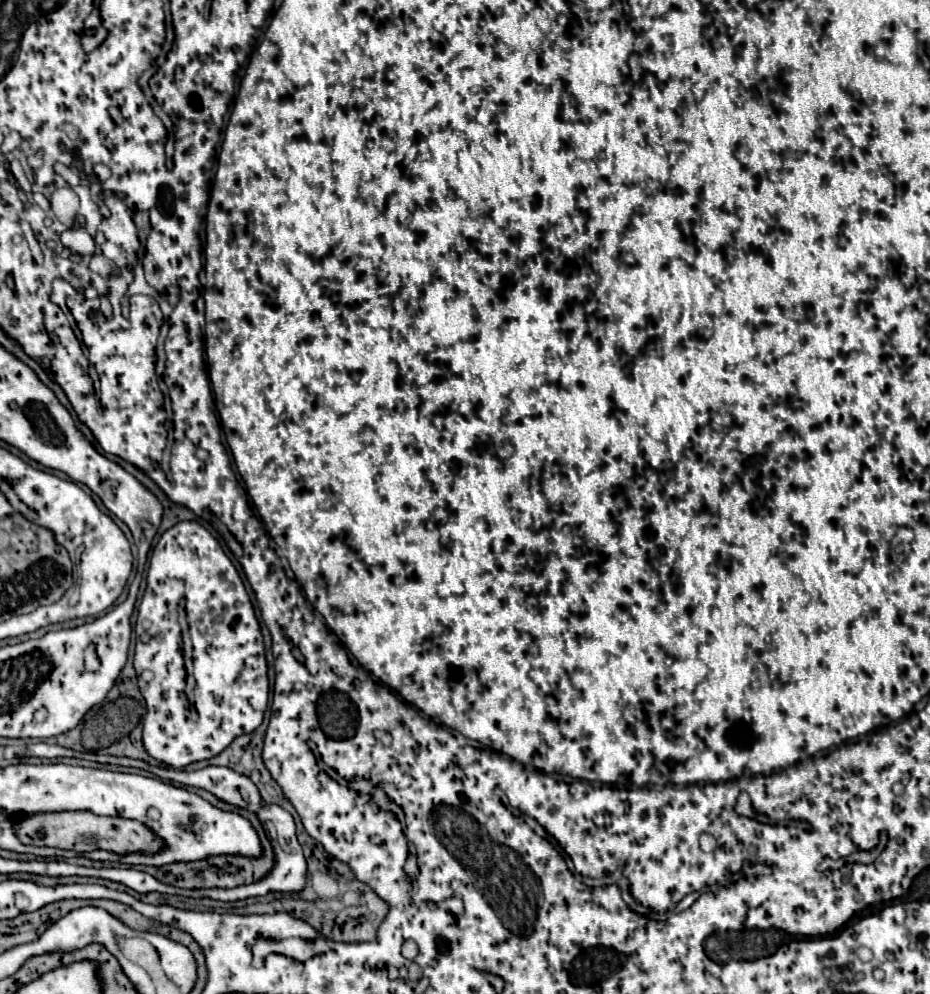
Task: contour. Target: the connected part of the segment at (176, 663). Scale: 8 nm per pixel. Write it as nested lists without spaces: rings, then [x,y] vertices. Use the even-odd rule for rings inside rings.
[[[178,522],[170,530],[166,530],[160,538],[160,542],[152,550],[150,558],[150,568],[148,568],[148,586],[142,596],[138,617],[136,620],[136,647],[134,656],[134,668],[137,674],[138,688],[146,700],[146,716],[143,718],[143,745],[146,752],[174,768],[160,768],[134,759],[124,757],[124,760],[112,755],[96,754],[96,752],[84,751],[76,752],[72,749],[64,748],[57,744],[39,742],[26,746],[26,756],[37,758],[59,758],[75,757],[89,760],[100,764],[124,764],[139,768],[156,774],[162,780],[186,784],[194,788],[202,788],[210,792],[213,784],[210,783],[210,772],[224,772],[224,778],[230,778],[230,770],[224,766],[206,766],[202,770],[188,771],[184,768],[193,762],[208,760],[216,754],[220,754],[234,738],[242,734],[254,732],[264,718],[264,710],[268,704],[268,666],[266,666],[266,656],[264,656],[264,640],[260,632],[260,624],[254,616],[250,598],[244,590],[244,584],[234,568],[234,564],[228,560],[224,550],[220,548],[218,540],[198,522]],[[178,612],[188,612],[186,622],[188,622],[188,632],[194,644],[194,678],[196,678],[196,712],[198,720],[190,718],[190,708],[188,698],[184,694],[184,684],[186,684],[186,668],[182,656],[182,626],[180,626],[180,616]],[[144,672],[150,672],[148,678],[142,679]]]

